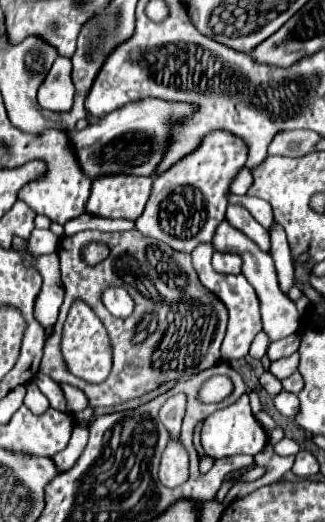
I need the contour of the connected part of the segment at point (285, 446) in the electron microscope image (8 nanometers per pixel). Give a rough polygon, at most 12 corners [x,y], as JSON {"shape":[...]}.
{"shape":[[281,440],[275,444],[279,456],[293,456],[299,452],[295,440]]}

